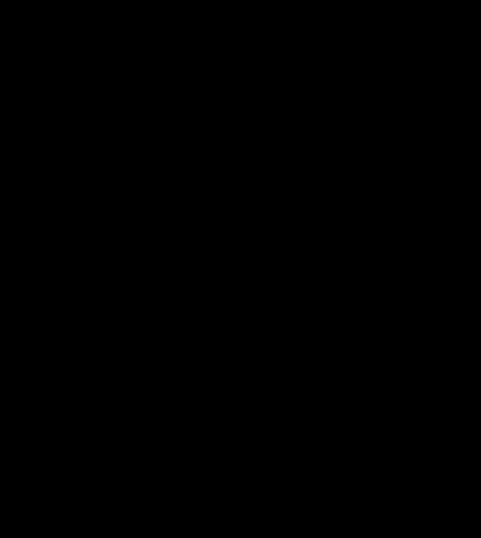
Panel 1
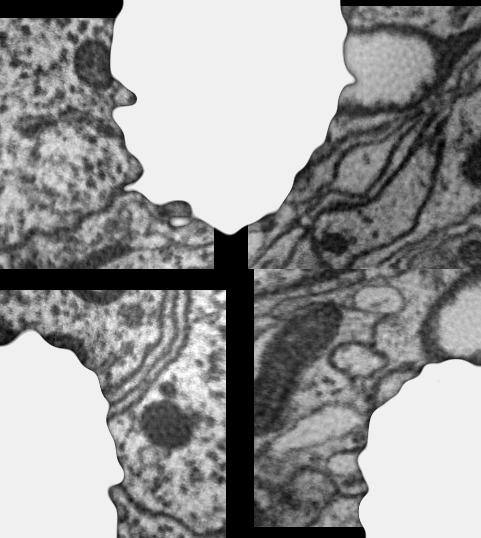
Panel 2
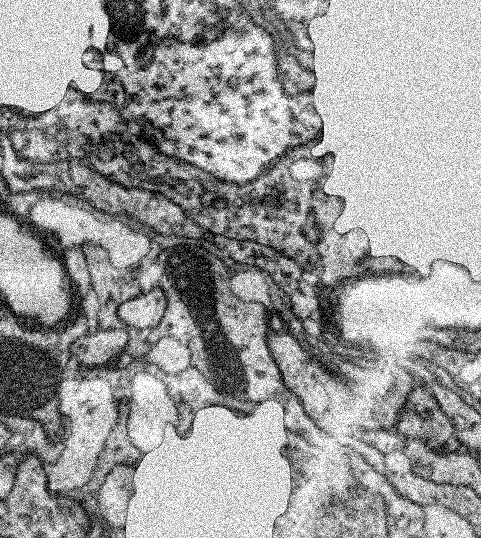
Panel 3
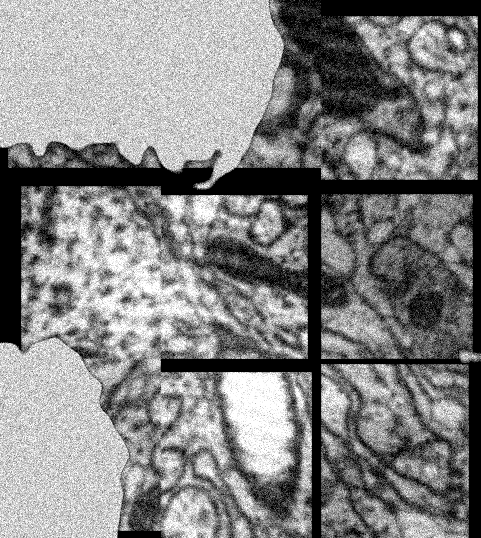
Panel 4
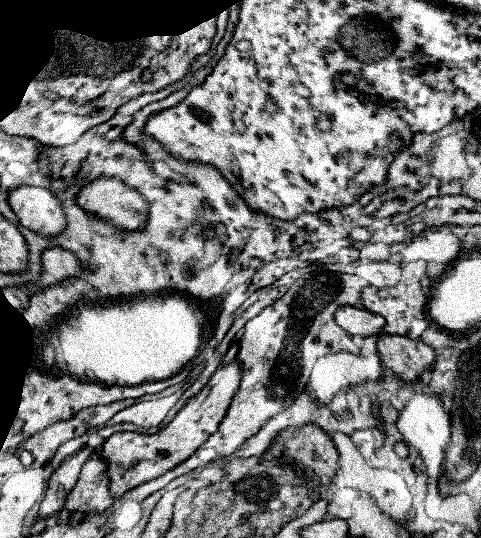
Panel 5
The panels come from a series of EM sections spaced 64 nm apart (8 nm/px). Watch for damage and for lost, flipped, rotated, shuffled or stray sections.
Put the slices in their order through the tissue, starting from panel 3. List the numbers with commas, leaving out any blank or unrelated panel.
3, 5, 4, 2

